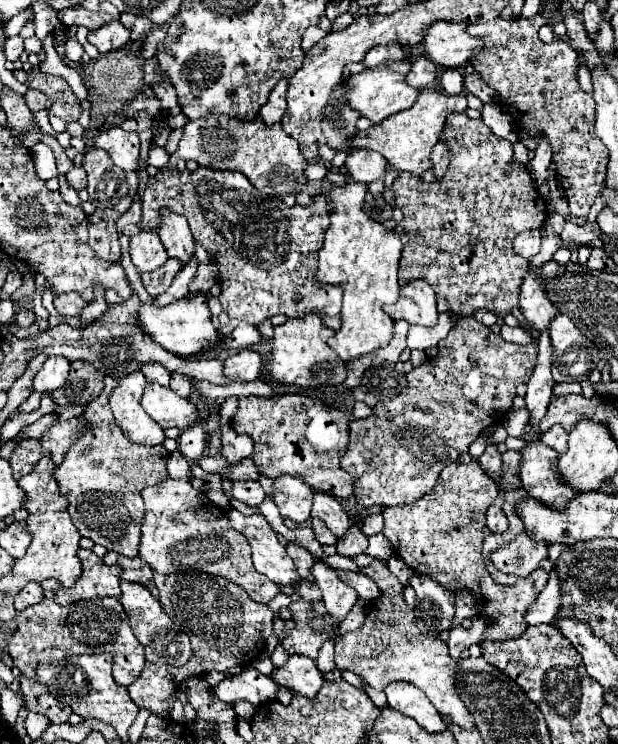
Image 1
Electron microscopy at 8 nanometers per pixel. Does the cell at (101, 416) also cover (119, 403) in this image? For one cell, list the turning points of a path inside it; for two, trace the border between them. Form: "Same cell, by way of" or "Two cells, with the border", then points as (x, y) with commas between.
Two cells, with the border (113, 375), (117, 386), (109, 397), (109, 405), (120, 430), (131, 443), (141, 444), (145, 447), (156, 447), (162, 444)

